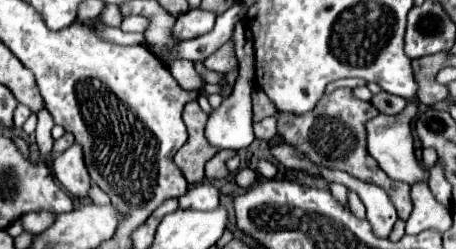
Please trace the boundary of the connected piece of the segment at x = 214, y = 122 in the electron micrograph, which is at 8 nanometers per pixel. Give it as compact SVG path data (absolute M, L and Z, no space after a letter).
M244 23L236 25L236 29L232 33L232 41L234 41L234 47L236 47L240 75L238 75L238 81L236 81L234 91L230 93L230 97L226 97L222 101L222 105L210 113L210 119L206 123L206 139L210 141L210 145L214 145L218 149L238 151L242 147L248 147L254 141L252 97L250 97L252 87L254 87L254 51L252 51L252 41L250 41L250 31L246 29Z

